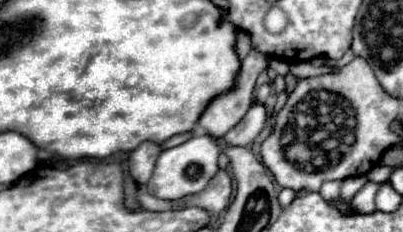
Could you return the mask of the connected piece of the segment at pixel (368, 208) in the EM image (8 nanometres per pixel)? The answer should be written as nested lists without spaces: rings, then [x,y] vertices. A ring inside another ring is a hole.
[[[366,182],[364,188],[360,188],[354,198],[352,198],[352,210],[356,210],[358,214],[372,214],[376,212],[376,206],[374,206],[374,196],[376,196],[376,190],[380,188],[382,184],[378,182]]]

